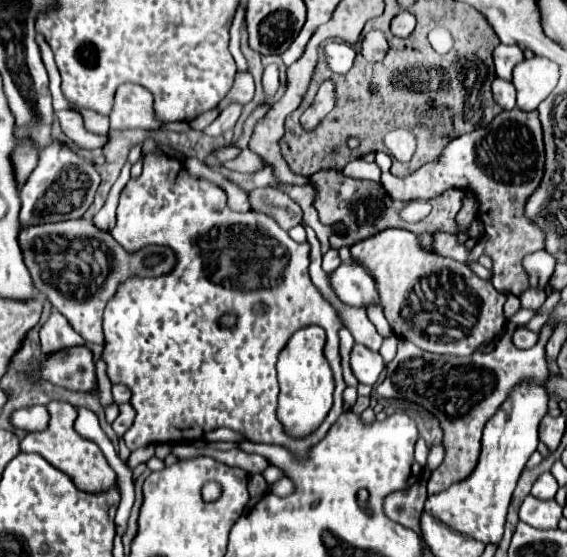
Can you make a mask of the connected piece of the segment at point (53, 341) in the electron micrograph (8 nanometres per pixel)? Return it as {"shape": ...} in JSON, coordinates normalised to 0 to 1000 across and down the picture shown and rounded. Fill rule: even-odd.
{"shape":[[[93,557],[86,575],[72,585],[69,603],[72,603],[72,621],[76,621],[79,636],[86,636],[90,628],[101,632],[108,625],[150,618],[150,610],[125,589],[118,571],[111,564],[104,564],[101,557]]]}

